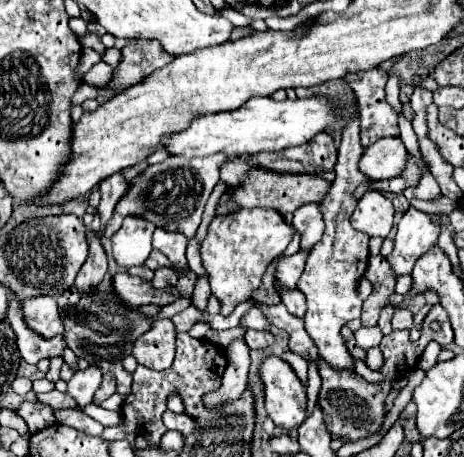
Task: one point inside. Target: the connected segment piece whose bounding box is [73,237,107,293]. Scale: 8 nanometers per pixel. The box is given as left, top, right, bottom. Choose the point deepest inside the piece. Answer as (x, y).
(94, 269)

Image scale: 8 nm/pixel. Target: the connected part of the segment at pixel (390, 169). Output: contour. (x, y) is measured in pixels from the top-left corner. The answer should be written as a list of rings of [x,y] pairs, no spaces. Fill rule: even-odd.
[[[383,137],[369,145],[361,157],[359,169],[373,181],[399,177],[407,167],[409,153],[399,137]]]

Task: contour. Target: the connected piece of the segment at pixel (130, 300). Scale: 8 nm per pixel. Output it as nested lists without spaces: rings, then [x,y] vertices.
[[[117,273],[113,275],[111,291],[123,305],[145,305],[145,303],[155,303],[155,305],[167,305],[173,303],[179,297],[177,289],[153,289],[149,281],[143,281],[139,277],[131,277],[129,273]]]

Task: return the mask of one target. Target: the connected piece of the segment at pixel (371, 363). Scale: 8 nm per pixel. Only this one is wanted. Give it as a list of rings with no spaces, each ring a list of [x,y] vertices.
[[[378,346],[366,350],[366,364],[373,371],[378,371],[383,365],[383,354]]]

